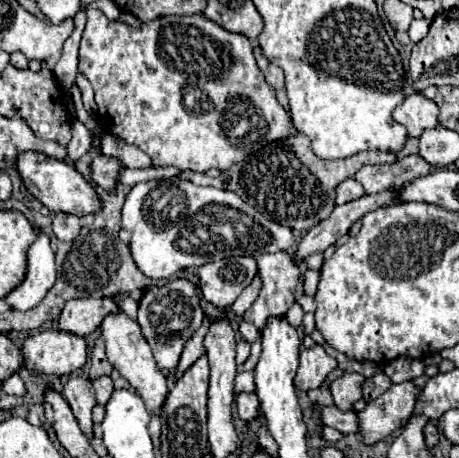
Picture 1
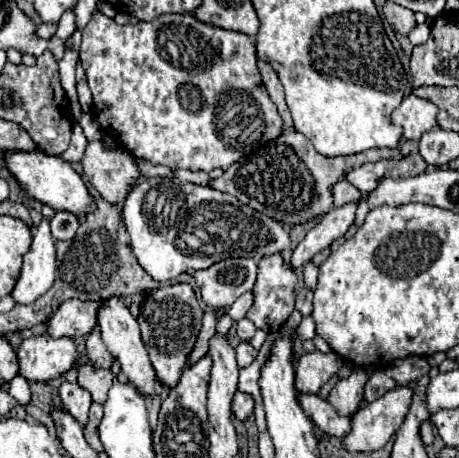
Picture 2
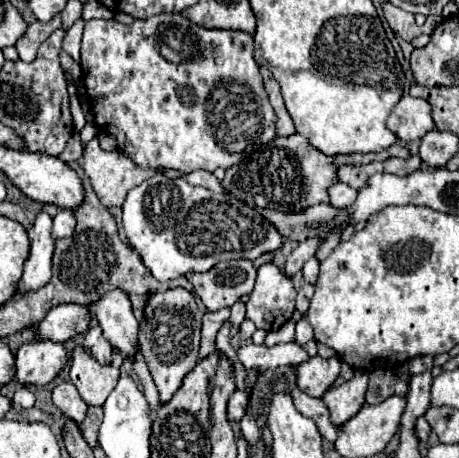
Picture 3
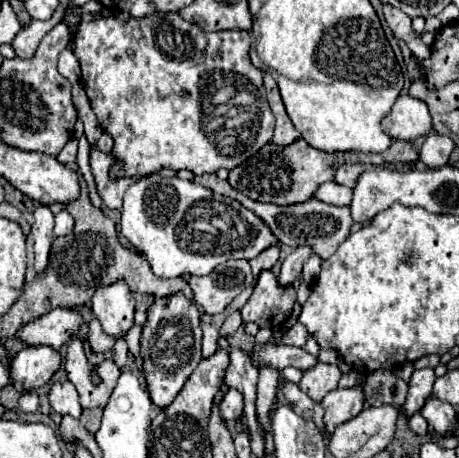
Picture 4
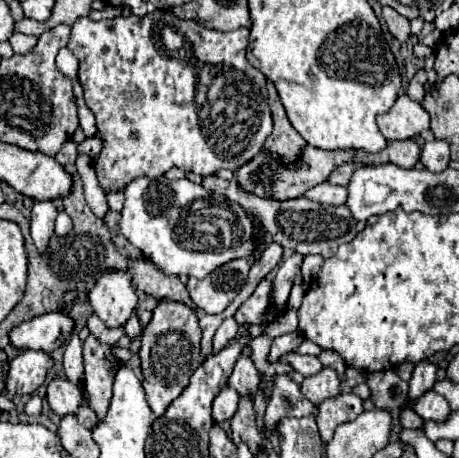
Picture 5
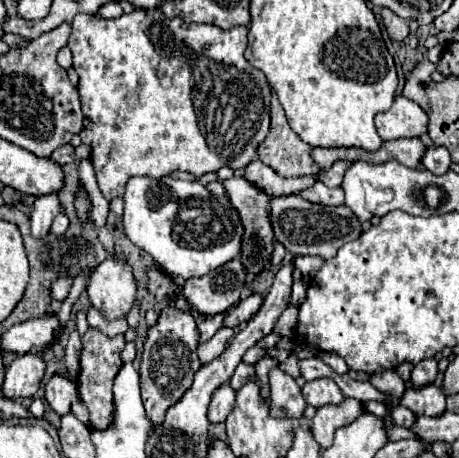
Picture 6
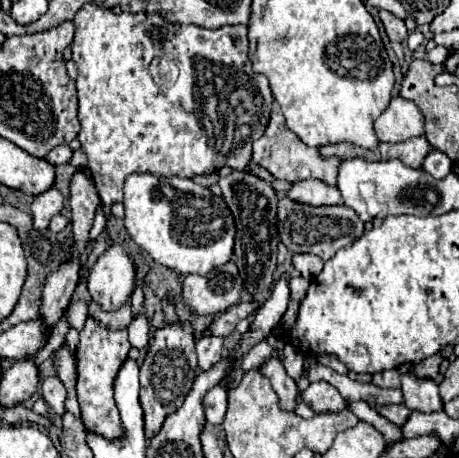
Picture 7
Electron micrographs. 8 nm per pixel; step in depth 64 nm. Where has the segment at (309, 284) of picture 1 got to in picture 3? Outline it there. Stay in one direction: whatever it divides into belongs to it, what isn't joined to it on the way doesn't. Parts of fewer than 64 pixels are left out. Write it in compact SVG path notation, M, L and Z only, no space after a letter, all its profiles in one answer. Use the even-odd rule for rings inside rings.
M312 256L312 260L308 260L302 268L302 274L304 274L304 280L314 284L316 278L318 278L318 266L320 266L320 260L316 256Z

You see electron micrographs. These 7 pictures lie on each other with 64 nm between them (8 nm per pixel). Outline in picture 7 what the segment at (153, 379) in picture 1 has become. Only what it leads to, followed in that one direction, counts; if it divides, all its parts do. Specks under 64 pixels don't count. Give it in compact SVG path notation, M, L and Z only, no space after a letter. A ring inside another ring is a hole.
M112 244L88 274L88 292L104 308L120 308L134 290L134 262L120 244Z

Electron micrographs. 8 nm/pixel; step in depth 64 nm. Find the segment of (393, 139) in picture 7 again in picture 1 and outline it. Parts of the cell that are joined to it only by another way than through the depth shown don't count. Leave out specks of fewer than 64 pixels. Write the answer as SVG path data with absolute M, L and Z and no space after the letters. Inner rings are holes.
M410 94L394 112L392 118L406 126L408 136L418 138L424 130L438 126L438 106L422 94Z

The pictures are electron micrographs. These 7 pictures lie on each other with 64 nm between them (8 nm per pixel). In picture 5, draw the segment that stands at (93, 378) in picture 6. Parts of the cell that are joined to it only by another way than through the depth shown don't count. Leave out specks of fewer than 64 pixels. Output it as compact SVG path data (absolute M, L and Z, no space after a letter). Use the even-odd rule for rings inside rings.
M88 336L84 342L84 394L88 406L96 412L98 420L104 420L110 408L112 382L118 372L118 358L112 356L112 346L102 344L96 336Z

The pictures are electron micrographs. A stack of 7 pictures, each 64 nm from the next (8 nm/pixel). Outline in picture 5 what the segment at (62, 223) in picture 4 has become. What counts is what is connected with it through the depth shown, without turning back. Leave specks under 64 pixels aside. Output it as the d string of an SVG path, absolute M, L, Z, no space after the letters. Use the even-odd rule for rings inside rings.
M60 212L58 214L58 218L56 218L56 234L58 236L66 236L68 232L72 230L72 220L70 220L70 216L66 214L66 212Z

